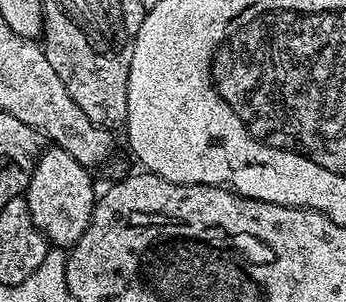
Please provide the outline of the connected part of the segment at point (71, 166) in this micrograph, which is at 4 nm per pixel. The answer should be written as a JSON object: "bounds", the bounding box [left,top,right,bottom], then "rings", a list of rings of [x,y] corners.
{"bounds":[25,147,96,247],"rings":[[[50,147],[39,157],[32,179],[25,191],[28,211],[32,211],[32,223],[46,236],[47,242],[54,247],[73,247],[84,235],[92,219],[96,192],[91,170],[76,163],[68,151]]]}

